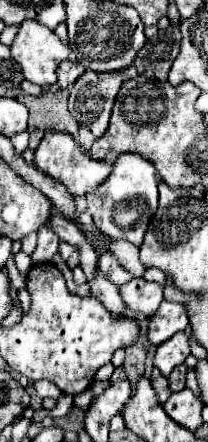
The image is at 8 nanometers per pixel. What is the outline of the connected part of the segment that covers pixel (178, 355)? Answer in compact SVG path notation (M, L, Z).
M180 331L174 337L170 337L168 341L164 341L162 345L158 345L156 355L154 355L154 367L158 367L162 371L162 375L168 377L172 373L172 369L182 365L188 355L190 355L188 337L184 331Z

